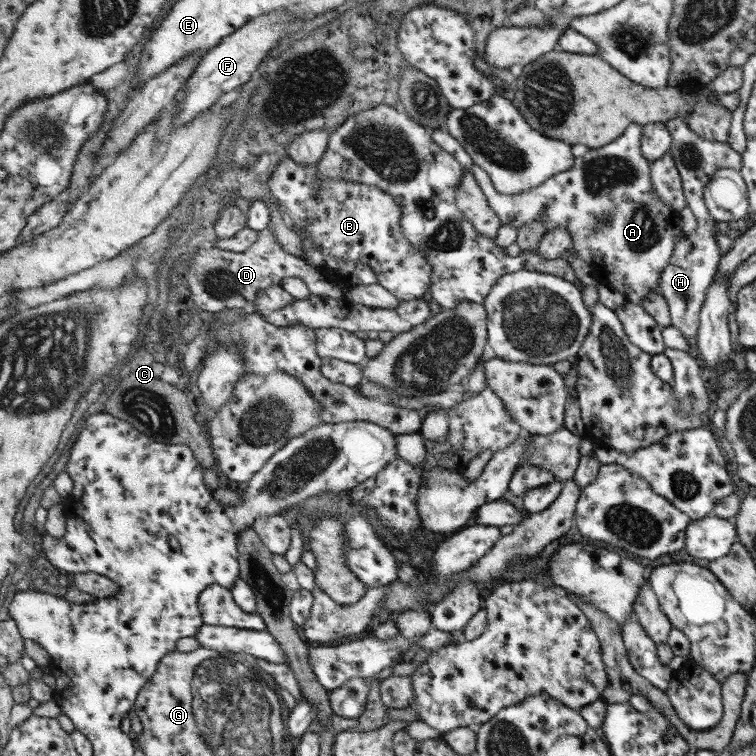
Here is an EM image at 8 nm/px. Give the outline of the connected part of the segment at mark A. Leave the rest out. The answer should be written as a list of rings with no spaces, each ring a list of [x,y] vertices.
[[[630,127],[621,134],[615,141],[608,142],[606,145],[600,146],[596,149],[588,149],[588,151],[582,157],[577,158],[573,168],[570,168],[567,172],[552,176],[548,178],[542,185],[536,186],[533,189],[526,190],[525,193],[519,193],[518,195],[506,195],[503,194],[493,183],[490,174],[484,170],[481,165],[474,163],[472,166],[472,173],[475,175],[479,186],[483,189],[485,195],[490,202],[490,207],[498,214],[498,217],[502,220],[503,224],[510,224],[517,229],[521,228],[524,224],[533,221],[544,222],[548,230],[561,227],[562,229],[569,229],[574,238],[574,246],[580,252],[580,258],[590,265],[590,270],[593,272],[593,278],[598,282],[598,285],[607,286],[620,292],[625,296],[627,302],[635,304],[635,306],[641,306],[645,295],[658,286],[658,278],[661,270],[663,270],[669,262],[673,245],[676,242],[681,242],[683,232],[679,224],[679,211],[671,210],[668,206],[665,206],[652,191],[652,184],[649,178],[650,160],[642,156],[640,151],[640,132],[639,127]]]

